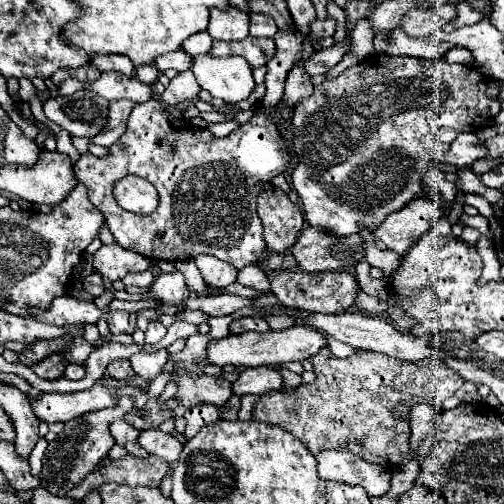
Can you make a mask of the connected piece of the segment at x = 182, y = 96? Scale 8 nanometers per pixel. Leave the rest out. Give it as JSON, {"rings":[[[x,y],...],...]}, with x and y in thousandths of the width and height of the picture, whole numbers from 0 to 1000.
{"rings":[[[365,139],[345,159],[337,159],[337,167],[329,171],[317,198],[329,210],[349,210],[365,198],[385,198],[393,190],[393,183],[397,183],[397,175],[393,175],[393,163],[385,159],[381,139]]]}

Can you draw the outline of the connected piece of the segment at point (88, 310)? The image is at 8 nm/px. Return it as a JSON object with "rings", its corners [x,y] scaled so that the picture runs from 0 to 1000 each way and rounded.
{"rings":[[[119,587],[103,599],[103,607],[91,619],[75,619],[71,635],[99,639],[107,647],[131,647],[131,643],[190,643],[198,627],[206,623],[202,611],[194,611],[187,599],[151,595],[147,587]]]}

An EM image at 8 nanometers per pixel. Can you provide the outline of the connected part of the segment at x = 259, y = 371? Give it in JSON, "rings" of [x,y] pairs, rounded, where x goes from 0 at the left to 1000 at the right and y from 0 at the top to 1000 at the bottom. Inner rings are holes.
{"rings":[[[528,726],[512,730],[492,730],[488,738],[476,742],[476,750],[460,762],[460,782],[484,786],[484,782],[528,782],[528,778],[548,778],[560,774],[563,758],[552,738]]]}

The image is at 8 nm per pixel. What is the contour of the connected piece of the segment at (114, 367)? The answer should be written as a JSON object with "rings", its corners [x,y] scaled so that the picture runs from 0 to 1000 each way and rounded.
{"rings":[[[226,714],[214,722],[210,742],[222,750],[234,750],[234,754],[258,754],[266,746],[266,734],[258,726],[258,714]]]}

